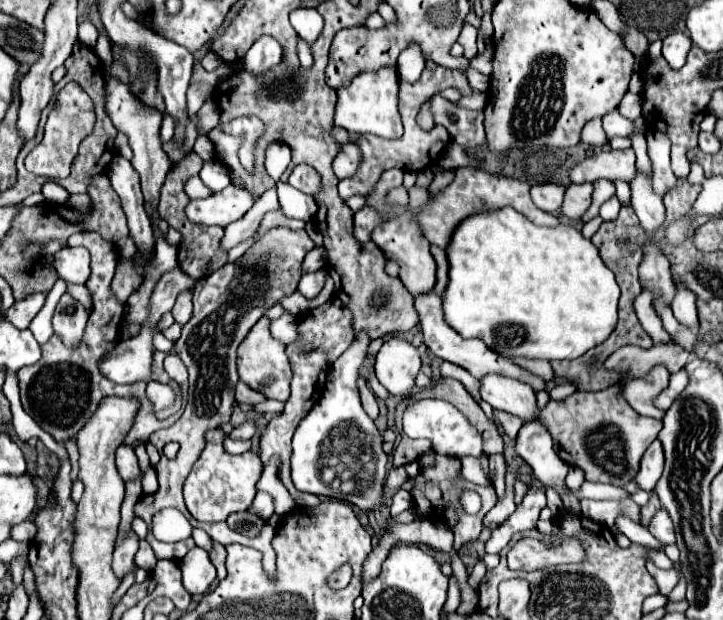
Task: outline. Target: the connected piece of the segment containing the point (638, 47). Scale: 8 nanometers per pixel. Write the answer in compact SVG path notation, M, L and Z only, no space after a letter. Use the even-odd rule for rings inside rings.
M628 30L628 36L624 38L624 42L626 42L626 48L634 54L634 56L644 56L644 52L646 52L646 48L648 48L648 40L646 40L646 36L642 34L642 32L638 32L638 30Z

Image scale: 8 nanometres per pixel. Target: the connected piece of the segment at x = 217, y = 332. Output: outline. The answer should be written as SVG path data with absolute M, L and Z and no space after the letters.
M274 228L266 232L256 246L248 248L240 260L234 264L226 264L212 272L210 276L202 278L196 282L194 288L194 314L184 324L182 336L178 338L174 352L182 358L190 372L190 398L184 408L182 418L166 428L158 430L150 436L150 442L162 452L164 444L176 440L180 444L180 450L176 458L168 460L164 454L160 462L156 464L156 474L158 474L158 492L150 496L150 504L144 506L140 502L136 506L136 514L146 520L146 524L152 522L154 514L160 512L166 506L178 508L182 514L190 521L192 526L202 528L208 532L208 536L224 546L238 542L244 544L248 542L246 536L232 532L226 522L220 524L202 524L194 519L184 506L184 496L182 496L182 484L186 480L186 474L190 472L192 464L204 450L204 434L212 428L218 428L222 422L230 420L232 406L234 406L234 386L238 382L238 370L236 370L236 350L240 342L246 338L250 328L262 318L264 310L278 302L282 296L288 296L296 290L298 280L300 280L300 264L304 256L314 248L312 238L308 236L306 230L288 230L288 228Z

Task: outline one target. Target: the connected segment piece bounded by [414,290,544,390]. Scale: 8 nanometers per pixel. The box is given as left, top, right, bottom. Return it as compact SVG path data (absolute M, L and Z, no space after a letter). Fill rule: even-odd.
M430 290L428 294L418 294L414 296L414 308L420 316L420 326L422 326L422 334L424 334L424 344L430 348L430 352L446 362L452 362L452 364L458 364L462 368L466 368L472 376L476 378L482 378L484 374L488 372L496 372L496 374L502 374L502 376L510 376L510 378L518 378L522 382L528 382L534 390L542 390L544 388L544 380L532 376L530 372L522 370L520 366L512 364L508 358L496 354L494 350L490 350L480 338L462 338L458 332L454 332L442 318L442 300L440 296Z

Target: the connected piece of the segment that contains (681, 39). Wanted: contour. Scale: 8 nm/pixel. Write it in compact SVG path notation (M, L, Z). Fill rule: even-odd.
M674 32L674 34L670 34L670 36L664 38L662 56L666 58L666 62L668 62L674 70L678 70L678 68L684 66L686 54L688 54L690 48L692 48L690 38L688 38L686 34L682 34L682 32Z

